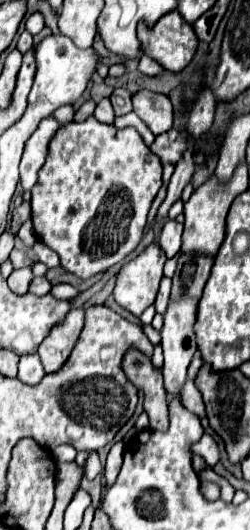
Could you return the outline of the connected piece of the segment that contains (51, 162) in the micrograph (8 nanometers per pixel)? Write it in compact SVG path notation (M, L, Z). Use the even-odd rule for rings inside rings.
M95 117L83 123L67 123L59 129L49 145L49 155L39 171L39 181L33 187L33 225L39 241L59 255L65 271L79 279L105 273L115 263L123 261L141 241L149 207L161 187L161 161L151 153L135 129L115 129L103 125Z

